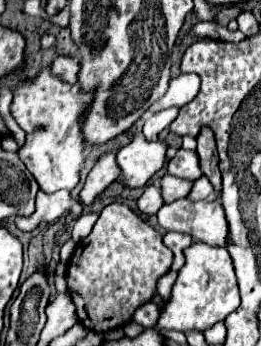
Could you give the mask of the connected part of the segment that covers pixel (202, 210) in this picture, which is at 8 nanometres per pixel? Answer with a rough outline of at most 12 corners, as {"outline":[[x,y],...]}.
{"outline":[[178,199],[158,211],[166,231],[226,245],[220,201]]}

